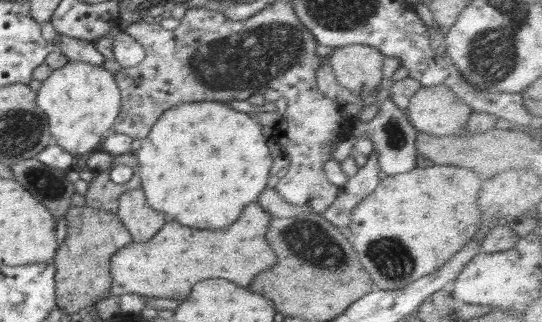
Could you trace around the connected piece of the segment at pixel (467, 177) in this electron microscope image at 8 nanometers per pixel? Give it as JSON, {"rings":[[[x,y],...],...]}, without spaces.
{"rings":[[[456,165],[414,167],[400,174],[388,175],[350,214],[350,238],[360,264],[366,268],[376,288],[385,291],[398,290],[418,278],[433,274],[458,251],[467,246],[478,232],[480,210],[476,198],[480,192],[482,176],[470,168]]]}

